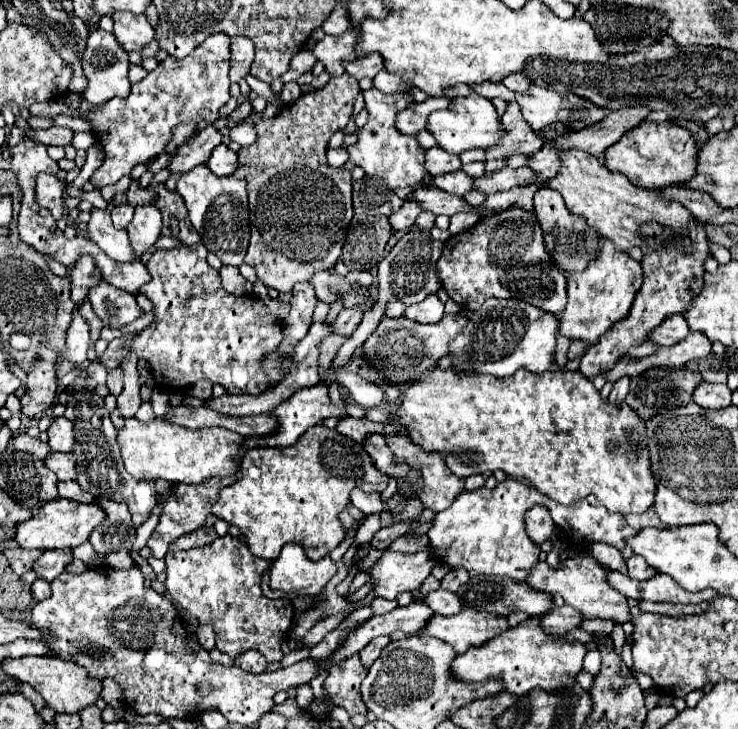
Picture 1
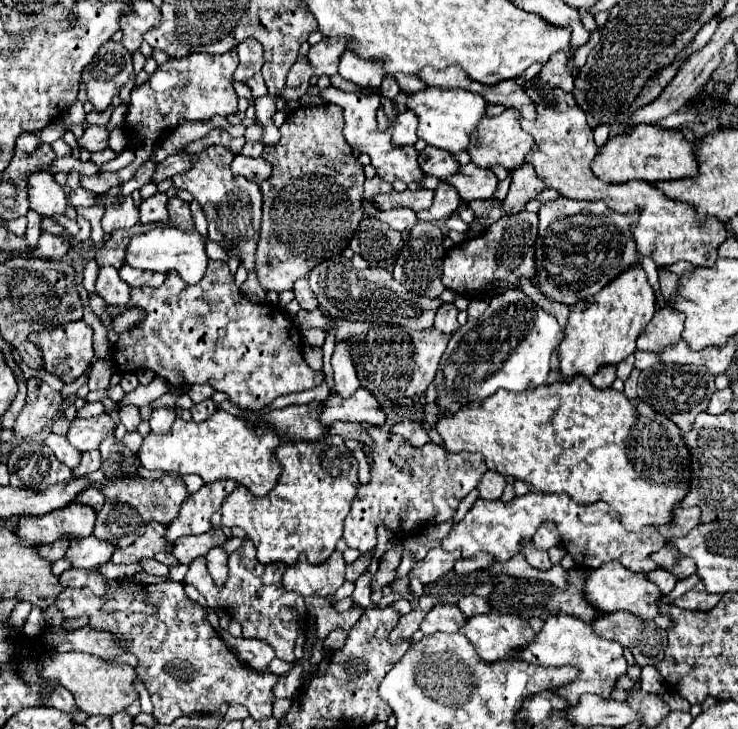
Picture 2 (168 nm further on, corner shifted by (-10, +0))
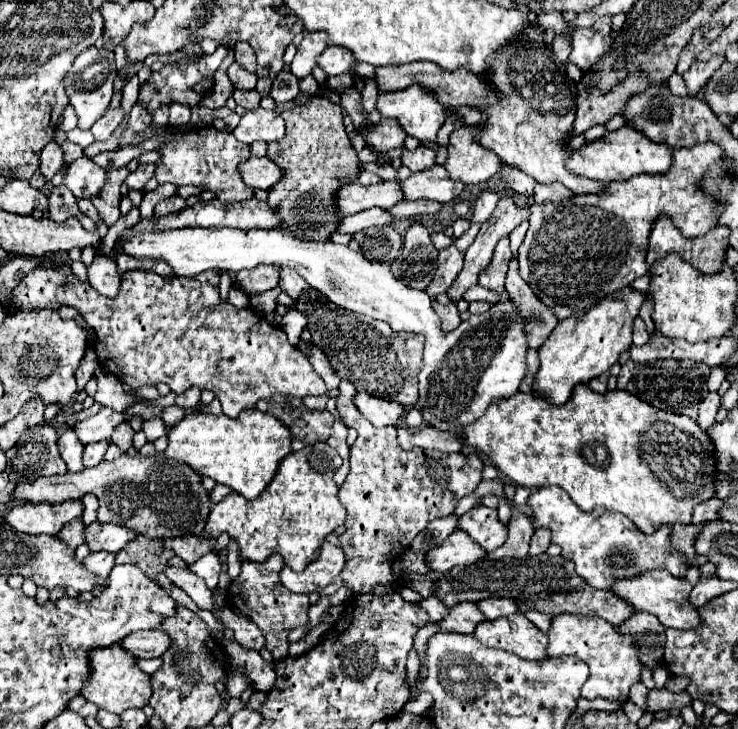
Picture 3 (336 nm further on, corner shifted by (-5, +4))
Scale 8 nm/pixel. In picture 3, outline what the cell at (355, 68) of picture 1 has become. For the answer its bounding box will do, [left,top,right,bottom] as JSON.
[318,45,358,77]

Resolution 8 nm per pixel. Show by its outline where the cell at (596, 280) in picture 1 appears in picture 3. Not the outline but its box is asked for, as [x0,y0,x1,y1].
[532,287,646,405]

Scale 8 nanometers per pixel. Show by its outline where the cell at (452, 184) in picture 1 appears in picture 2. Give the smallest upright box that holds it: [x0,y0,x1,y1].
[417,183,459,221]

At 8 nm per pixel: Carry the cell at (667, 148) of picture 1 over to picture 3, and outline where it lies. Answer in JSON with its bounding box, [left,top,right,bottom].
[566,125,674,185]

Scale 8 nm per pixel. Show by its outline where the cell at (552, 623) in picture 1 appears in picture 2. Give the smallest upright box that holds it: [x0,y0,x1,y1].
[591,611,667,665]

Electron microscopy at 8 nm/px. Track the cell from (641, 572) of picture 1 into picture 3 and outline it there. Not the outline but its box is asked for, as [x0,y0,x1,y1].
[670,525,704,567]

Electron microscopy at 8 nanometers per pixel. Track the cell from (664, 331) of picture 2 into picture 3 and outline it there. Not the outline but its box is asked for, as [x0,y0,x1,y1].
[634,317,652,345]

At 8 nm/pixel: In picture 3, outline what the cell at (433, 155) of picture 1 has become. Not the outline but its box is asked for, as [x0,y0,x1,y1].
[402,145,436,173]

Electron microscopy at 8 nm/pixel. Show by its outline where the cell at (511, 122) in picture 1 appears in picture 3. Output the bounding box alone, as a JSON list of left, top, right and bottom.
[446,125,500,185]

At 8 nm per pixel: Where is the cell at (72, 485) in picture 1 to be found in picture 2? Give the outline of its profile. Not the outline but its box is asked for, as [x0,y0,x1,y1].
[75,487,103,511]

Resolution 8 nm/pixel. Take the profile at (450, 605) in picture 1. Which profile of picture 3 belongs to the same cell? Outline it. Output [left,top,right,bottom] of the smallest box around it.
[476,597,518,619]

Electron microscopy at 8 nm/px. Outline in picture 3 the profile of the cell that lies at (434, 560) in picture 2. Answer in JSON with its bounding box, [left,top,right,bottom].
[426,529,486,573]

